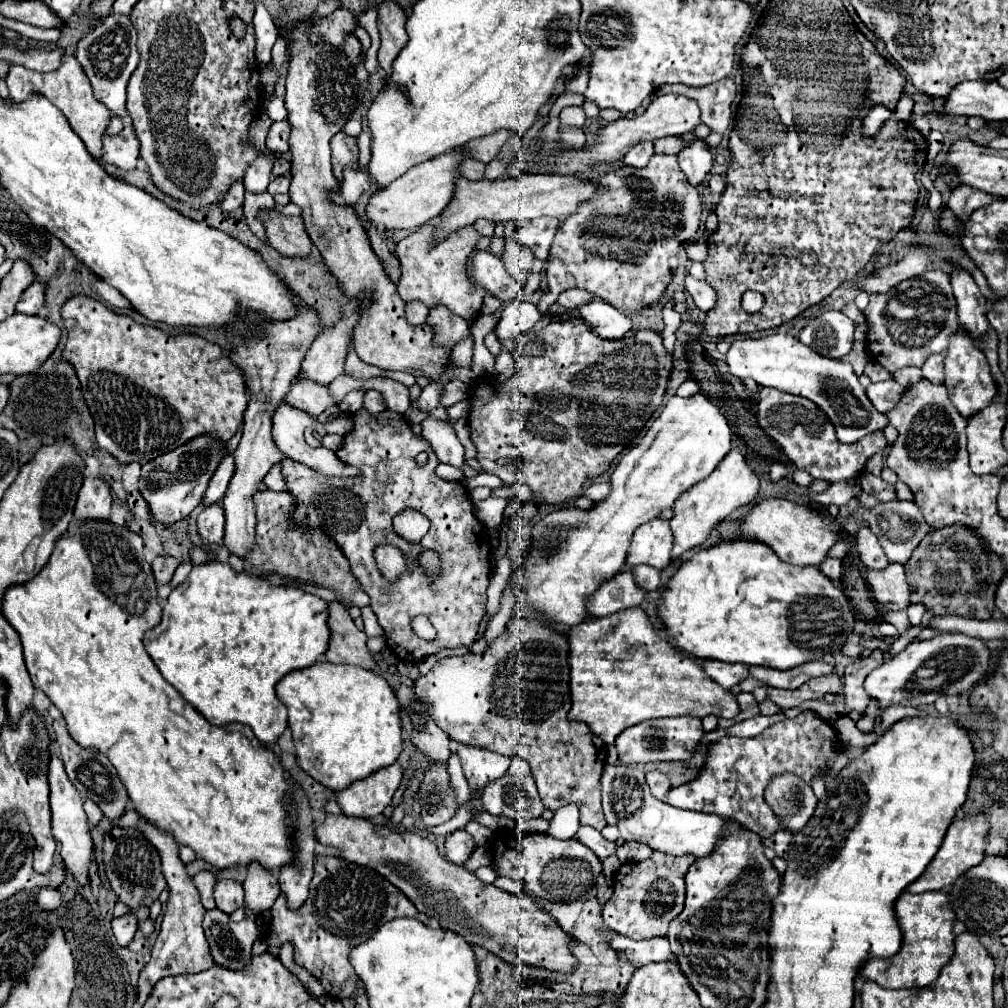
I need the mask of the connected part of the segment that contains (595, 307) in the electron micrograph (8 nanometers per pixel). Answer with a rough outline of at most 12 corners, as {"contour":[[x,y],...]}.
{"contour":[[600,297],[576,311],[604,339],[622,339],[628,315]]}

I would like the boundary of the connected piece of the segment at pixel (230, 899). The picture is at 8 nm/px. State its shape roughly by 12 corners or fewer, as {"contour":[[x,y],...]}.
{"contour":[[220,879],[214,889],[216,907],[230,915],[244,905],[244,887]]}

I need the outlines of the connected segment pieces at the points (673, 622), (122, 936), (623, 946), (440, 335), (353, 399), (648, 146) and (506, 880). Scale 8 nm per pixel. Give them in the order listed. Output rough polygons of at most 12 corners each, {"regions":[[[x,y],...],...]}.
{"regions":[[[766,543],[698,551],[660,609],[700,659],[832,661],[856,613]],[[132,913],[112,919],[118,945],[132,941],[138,923]],[[614,937],[636,967],[672,957],[668,937],[634,941]],[[444,307],[430,309],[436,347],[456,347],[470,327]],[[364,389],[350,391],[338,405],[340,415],[356,413],[364,403]],[[638,141],[624,163],[644,167],[654,155],[652,141]],[[496,877],[494,885],[508,893],[522,893],[524,885],[510,877]]]}

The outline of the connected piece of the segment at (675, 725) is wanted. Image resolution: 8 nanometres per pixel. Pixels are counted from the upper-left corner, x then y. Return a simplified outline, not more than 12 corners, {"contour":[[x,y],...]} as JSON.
{"contour":[[698,717],[650,719],[616,737],[620,763],[686,761]]}

